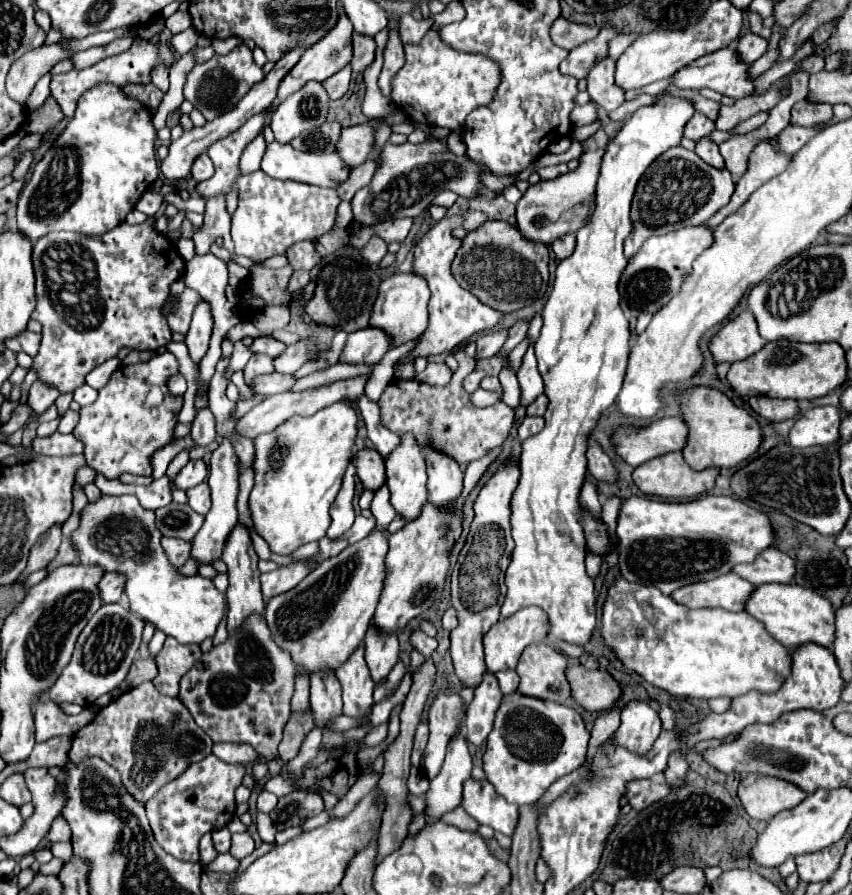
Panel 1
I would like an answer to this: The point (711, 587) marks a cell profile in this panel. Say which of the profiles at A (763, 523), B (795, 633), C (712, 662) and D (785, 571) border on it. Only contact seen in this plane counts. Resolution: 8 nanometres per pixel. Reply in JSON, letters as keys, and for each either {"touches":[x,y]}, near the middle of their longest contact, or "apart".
{"A":{"touches":[698,581]},"B":{"touches":[748,598]},"C":{"touches":[704,607]},"D":{"touches":[743,578]}}

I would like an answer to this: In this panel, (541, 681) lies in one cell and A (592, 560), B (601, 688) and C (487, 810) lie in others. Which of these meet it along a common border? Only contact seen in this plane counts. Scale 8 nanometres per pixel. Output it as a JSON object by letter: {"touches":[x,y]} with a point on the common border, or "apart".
{"A":"apart","B":{"touches":[568,681]},"C":"apart"}

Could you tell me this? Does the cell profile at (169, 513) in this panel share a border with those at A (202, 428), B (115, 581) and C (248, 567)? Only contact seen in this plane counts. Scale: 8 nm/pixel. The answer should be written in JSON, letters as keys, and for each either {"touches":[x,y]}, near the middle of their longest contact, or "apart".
{"A":"apart","B":"apart","C":"apart"}

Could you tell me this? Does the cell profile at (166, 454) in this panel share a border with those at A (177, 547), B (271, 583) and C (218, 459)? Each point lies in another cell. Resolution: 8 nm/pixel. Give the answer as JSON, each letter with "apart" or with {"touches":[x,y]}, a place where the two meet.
{"A":"apart","B":"apart","C":"apart"}

